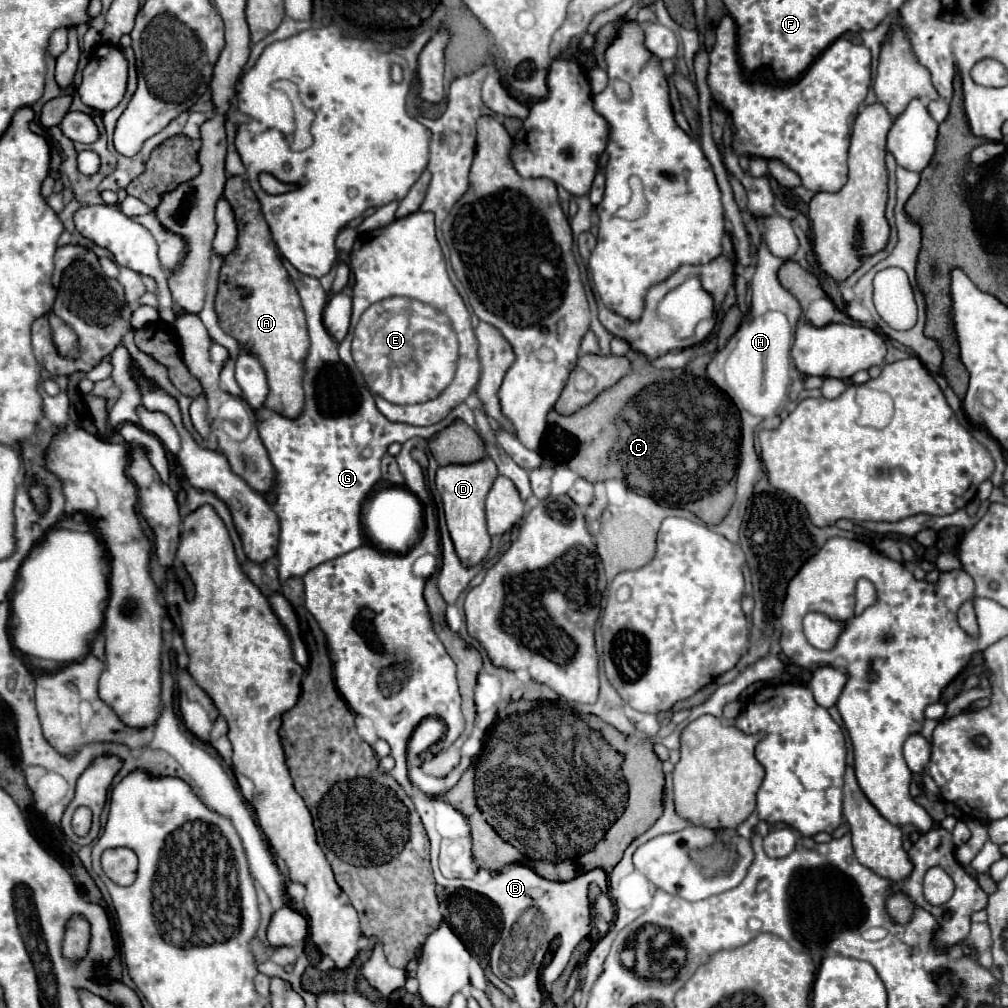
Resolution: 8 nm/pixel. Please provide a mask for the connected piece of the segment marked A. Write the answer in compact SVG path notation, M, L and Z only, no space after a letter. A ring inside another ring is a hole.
M243 177L229 179L229 203L235 213L239 239L235 251L225 255L219 271L219 285L215 295L215 311L221 329L233 335L241 349L259 359L267 373L269 397L265 407L287 417L297 417L303 407L303 359L307 355L309 337L301 301L289 273L281 263L277 245L263 219L261 205Z

